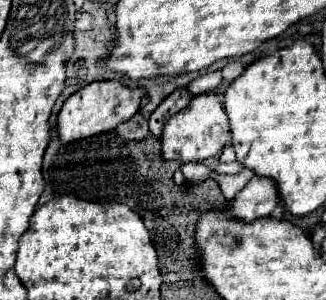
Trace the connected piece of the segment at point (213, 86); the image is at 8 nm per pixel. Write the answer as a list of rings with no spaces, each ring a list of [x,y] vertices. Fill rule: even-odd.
[[[215,70],[215,72],[207,72],[203,76],[199,76],[197,80],[193,80],[187,88],[189,92],[193,94],[201,94],[201,92],[213,92],[217,90],[217,86],[223,82],[223,76],[221,76],[221,70]]]

